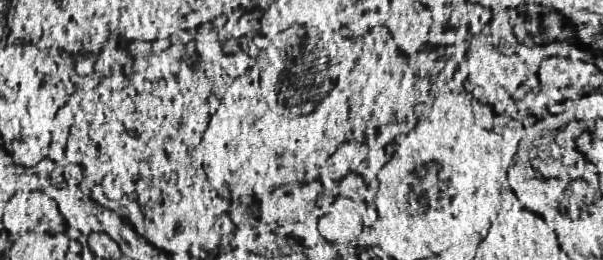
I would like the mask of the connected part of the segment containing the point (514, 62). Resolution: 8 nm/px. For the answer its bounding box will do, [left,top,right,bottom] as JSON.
[467,46,527,104]

